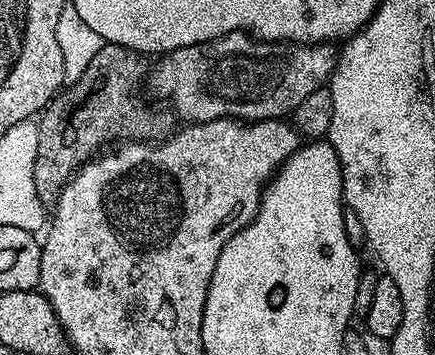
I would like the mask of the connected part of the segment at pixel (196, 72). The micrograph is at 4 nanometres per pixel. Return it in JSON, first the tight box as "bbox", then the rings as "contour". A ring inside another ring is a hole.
{"bbox":[148,32,339,124],"contour":[[[233,32],[208,42],[165,53],[148,76],[148,88],[158,96],[174,96],[172,108],[183,121],[203,124],[213,120],[280,120],[289,117],[314,90],[327,87],[338,64],[339,49],[329,44],[291,44],[259,40],[245,32]]]}

